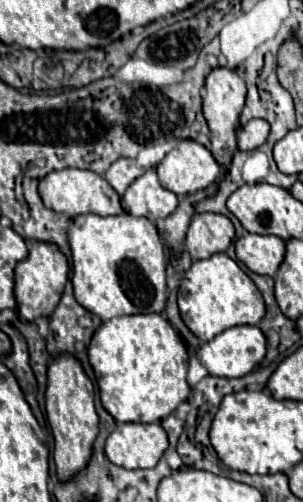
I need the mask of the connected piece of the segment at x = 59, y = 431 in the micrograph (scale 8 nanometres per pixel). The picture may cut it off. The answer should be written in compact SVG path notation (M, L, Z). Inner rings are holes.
M60 356L60 360L52 360L52 364L48 368L46 416L48 416L48 424L52 428L52 434L54 434L56 474L60 478L60 482L68 482L68 480L76 478L76 474L80 474L88 466L88 462L92 458L92 446L94 446L94 440L98 436L98 414L94 408L94 386L90 382L90 378L84 374L78 360L74 360L72 356Z

